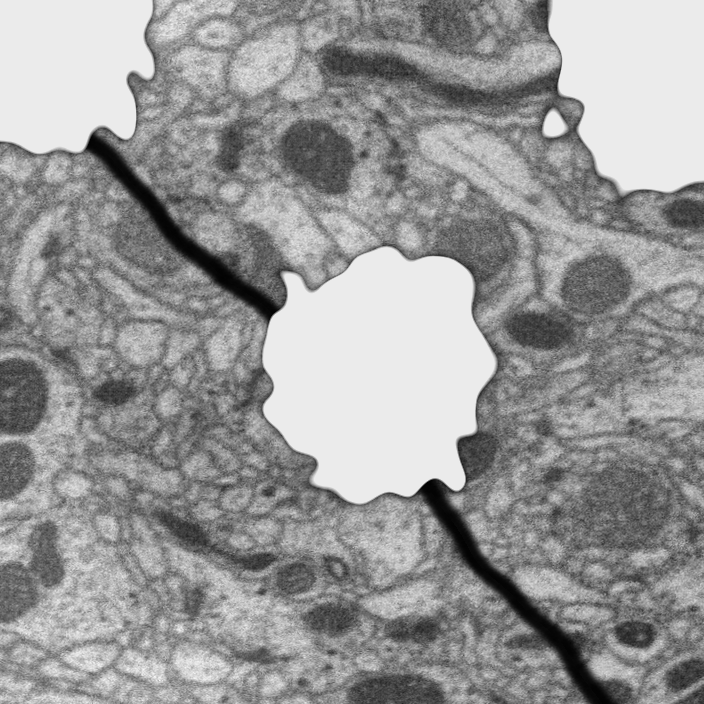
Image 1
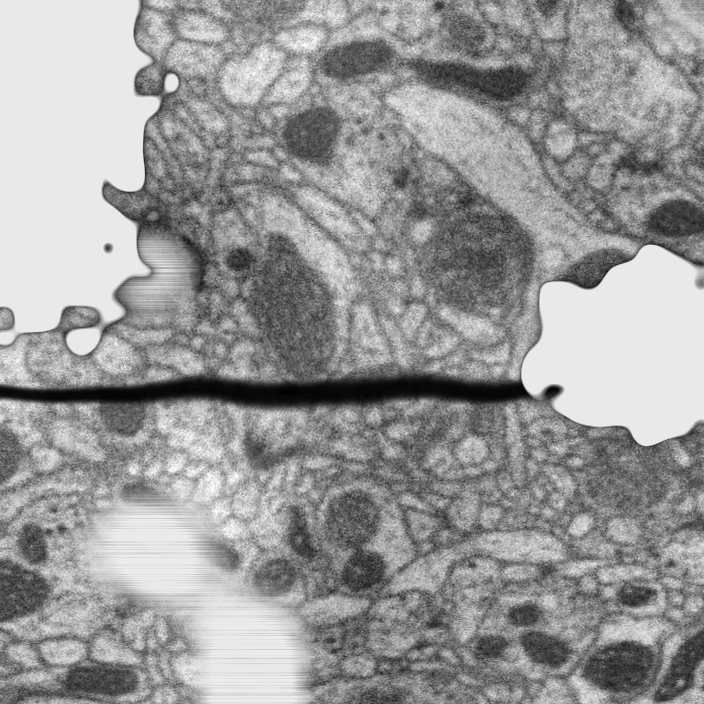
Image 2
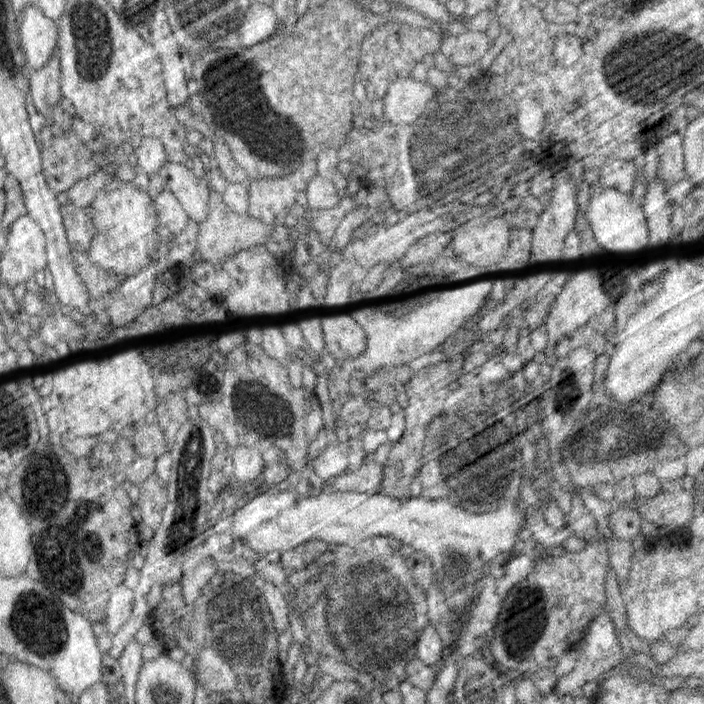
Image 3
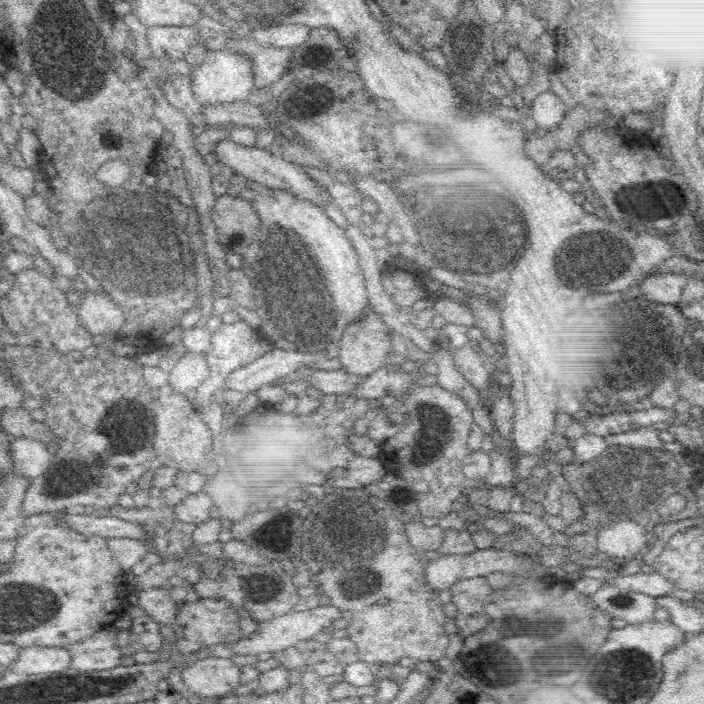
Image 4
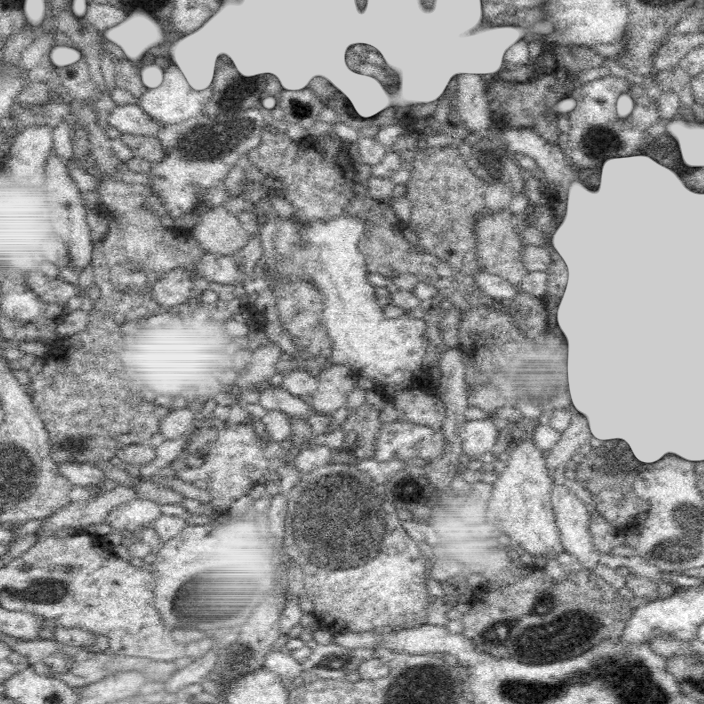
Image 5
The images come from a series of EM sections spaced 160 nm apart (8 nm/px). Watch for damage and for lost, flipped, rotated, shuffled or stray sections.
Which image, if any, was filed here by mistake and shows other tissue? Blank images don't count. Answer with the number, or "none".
none

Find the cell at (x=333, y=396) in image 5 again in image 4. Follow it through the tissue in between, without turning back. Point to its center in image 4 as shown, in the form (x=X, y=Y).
(x=363, y=349)

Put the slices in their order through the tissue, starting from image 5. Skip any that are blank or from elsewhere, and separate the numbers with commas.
5, 3, 4, 2, 1

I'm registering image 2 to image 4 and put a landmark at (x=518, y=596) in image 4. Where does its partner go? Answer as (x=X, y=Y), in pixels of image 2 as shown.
(x=517, y=579)

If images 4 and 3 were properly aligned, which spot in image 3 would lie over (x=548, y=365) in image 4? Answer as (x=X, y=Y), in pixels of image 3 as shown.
(x=343, y=538)

